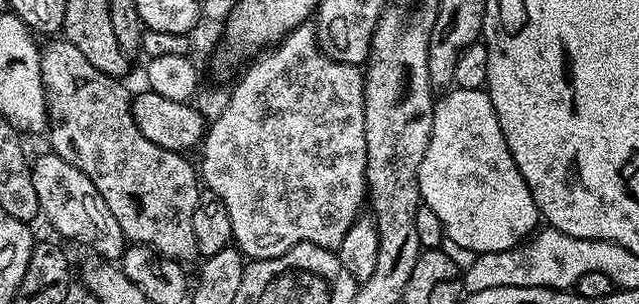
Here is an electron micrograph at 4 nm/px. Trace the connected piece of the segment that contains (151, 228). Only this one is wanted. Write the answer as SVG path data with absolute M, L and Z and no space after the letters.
M57 40L48 41L51 43L44 45L39 55L41 80L47 93L50 149L61 156L61 160L69 160L82 177L93 180L93 188L97 188L101 200L109 204L109 212L113 212L117 224L121 224L121 232L128 243L150 246L156 254L162 254L172 262L188 264L193 261L199 254L193 236L193 208L197 208L201 193L201 178L196 167L194 170L180 151L161 148L140 132L131 111L132 91L127 91L120 79L97 72L71 42L53 41Z

